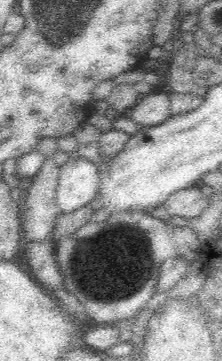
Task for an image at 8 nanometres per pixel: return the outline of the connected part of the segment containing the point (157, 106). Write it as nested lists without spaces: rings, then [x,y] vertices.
[[[164,88],[146,93],[137,104],[127,112],[127,116],[142,127],[161,124],[171,118],[169,95]]]

